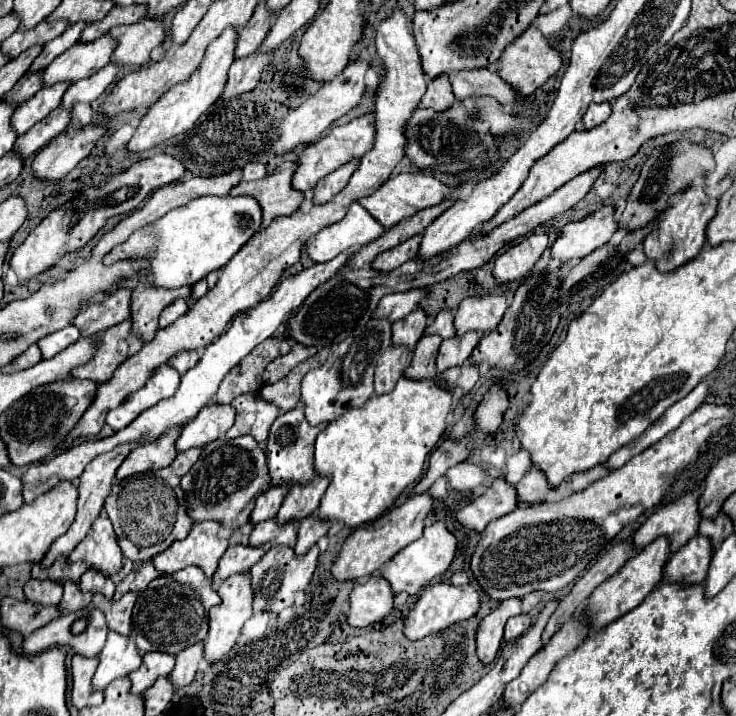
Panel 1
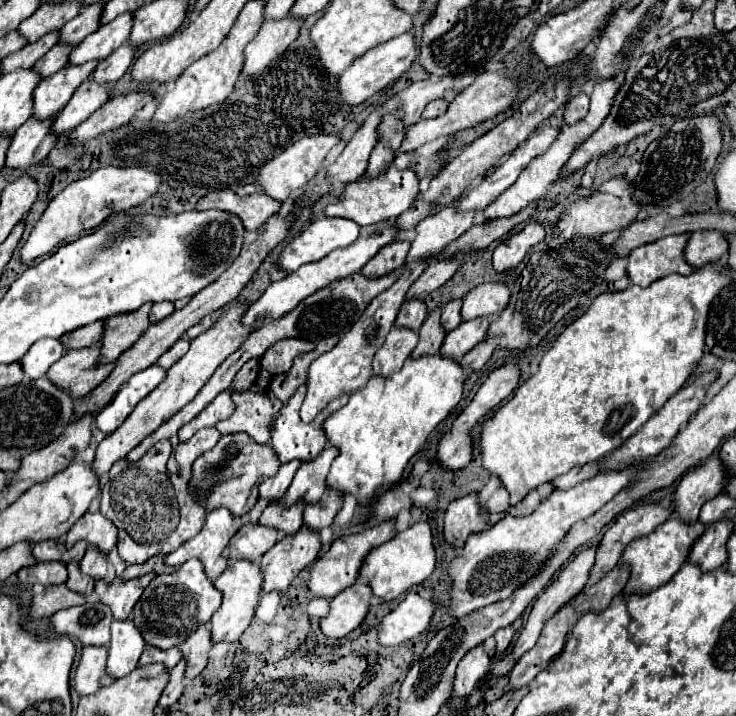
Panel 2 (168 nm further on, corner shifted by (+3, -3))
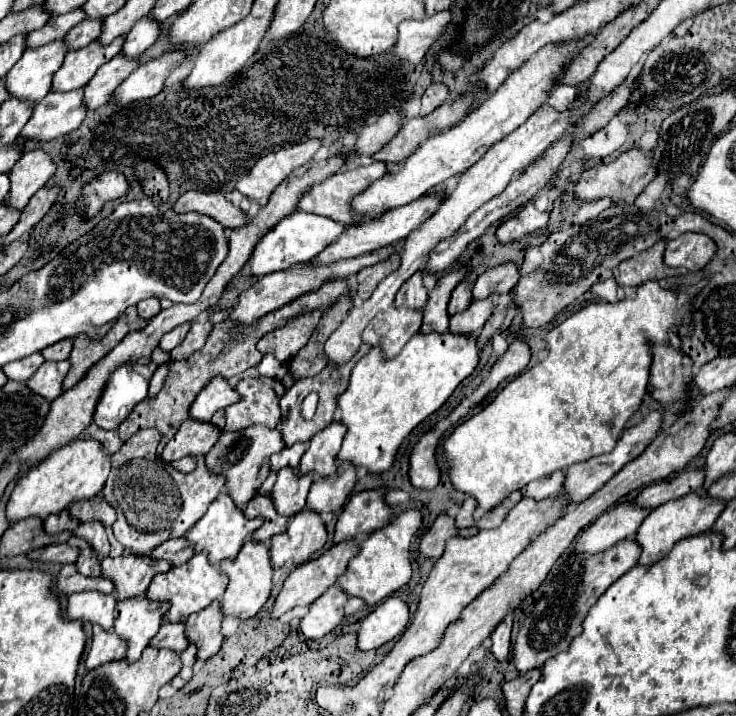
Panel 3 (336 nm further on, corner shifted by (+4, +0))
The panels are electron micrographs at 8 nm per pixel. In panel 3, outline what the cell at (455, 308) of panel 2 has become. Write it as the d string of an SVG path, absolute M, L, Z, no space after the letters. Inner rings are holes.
M464 280L464 282L460 282L454 288L450 304L448 304L448 314L450 316L454 316L454 314L458 314L458 312L462 312L462 310L466 310L470 306L470 302L472 302L472 298L470 298L470 286L472 286L472 280Z

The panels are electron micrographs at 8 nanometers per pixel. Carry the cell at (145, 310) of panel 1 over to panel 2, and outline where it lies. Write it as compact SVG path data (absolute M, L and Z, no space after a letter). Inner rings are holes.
M151 303L139 307L135 313L125 313L119 317L111 317L105 321L101 349L103 349L103 363L113 363L125 349L129 349L149 327L147 313Z

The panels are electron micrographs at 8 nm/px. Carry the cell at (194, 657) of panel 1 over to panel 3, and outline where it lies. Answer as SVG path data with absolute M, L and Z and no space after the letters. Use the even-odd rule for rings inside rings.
M212 602L206 610L192 614L186 620L186 638L190 644L198 648L196 656L198 662L206 662L220 650L222 644L220 624L222 624L222 612L218 602Z

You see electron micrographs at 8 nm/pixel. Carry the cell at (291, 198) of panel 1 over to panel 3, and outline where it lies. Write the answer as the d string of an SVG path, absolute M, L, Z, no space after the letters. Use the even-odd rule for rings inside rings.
M190 190L178 198L178 202L174 204L174 210L178 214L192 212L192 210L202 212L206 216L216 218L226 228L242 228L248 222L248 216L238 206L234 206L230 200L226 200L222 192L204 194L204 192Z

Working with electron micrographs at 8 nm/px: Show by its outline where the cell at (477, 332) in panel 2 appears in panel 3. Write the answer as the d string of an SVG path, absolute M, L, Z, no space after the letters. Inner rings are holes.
M492 294L490 298L482 302L472 302L462 314L454 314L450 318L450 332L452 334L466 334L466 336L478 336L482 326L492 316L494 308L498 306L498 294Z

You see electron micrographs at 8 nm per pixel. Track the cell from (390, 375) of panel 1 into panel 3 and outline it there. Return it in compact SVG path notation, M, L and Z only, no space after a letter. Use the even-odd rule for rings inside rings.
M390 308L378 314L362 332L364 344L380 348L386 358L400 354L404 344L420 332L422 312L410 308Z

